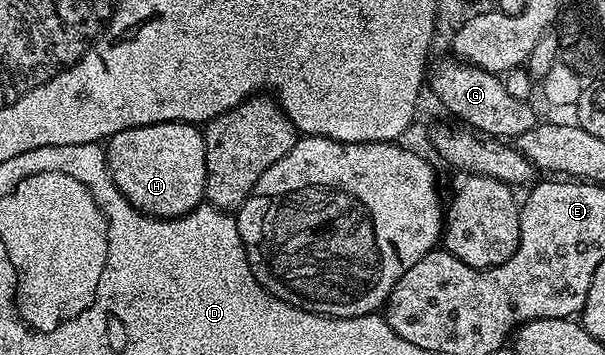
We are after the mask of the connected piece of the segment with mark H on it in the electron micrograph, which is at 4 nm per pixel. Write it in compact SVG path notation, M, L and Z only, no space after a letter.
M166 121L126 129L109 138L105 152L113 183L134 209L150 217L180 217L204 204L207 191L205 143L202 132L194 124Z

